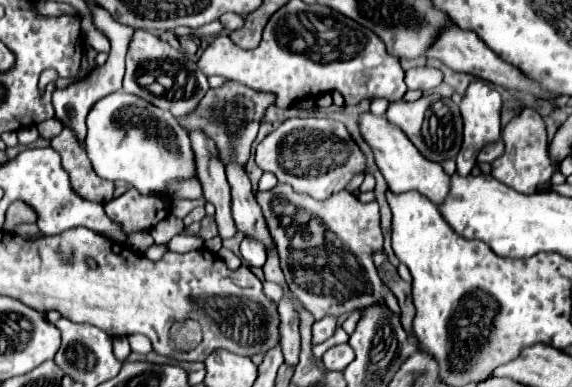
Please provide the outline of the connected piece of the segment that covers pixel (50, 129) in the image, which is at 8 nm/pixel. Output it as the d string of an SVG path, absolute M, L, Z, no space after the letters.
M50 118L48 122L44 122L44 124L40 124L40 126L36 126L38 128L38 132L40 132L40 136L42 138L46 138L46 140L52 140L52 136L58 136L58 132L60 132L60 124L58 124L58 120L56 118Z

